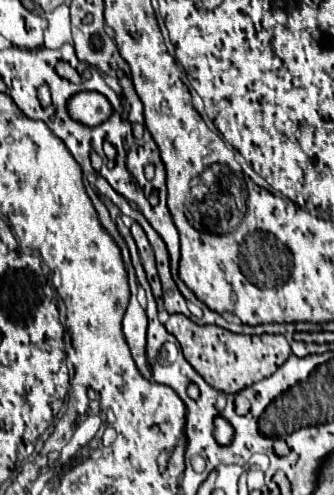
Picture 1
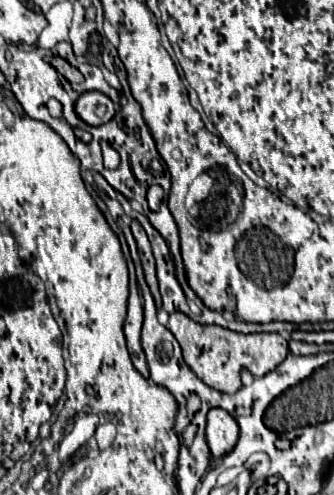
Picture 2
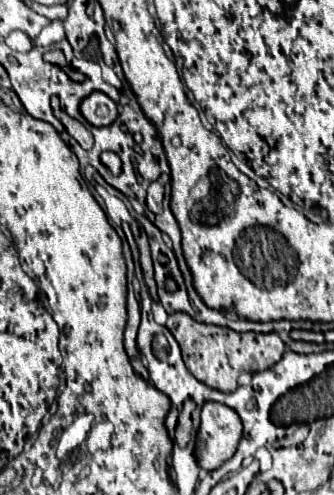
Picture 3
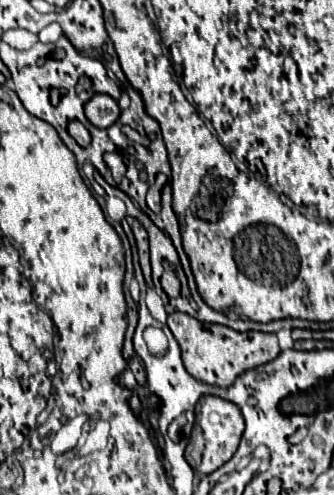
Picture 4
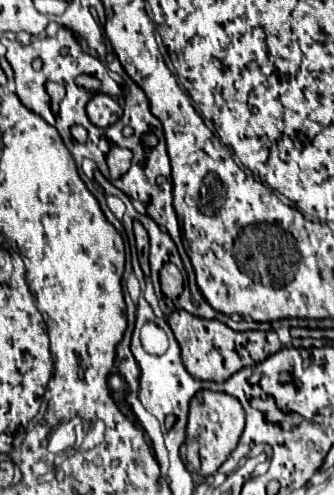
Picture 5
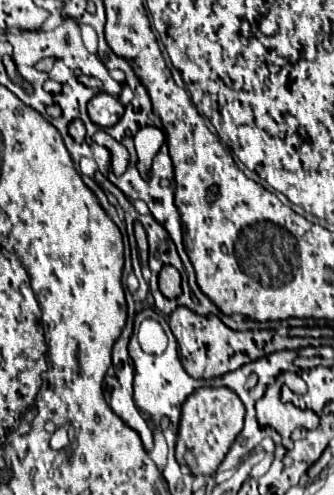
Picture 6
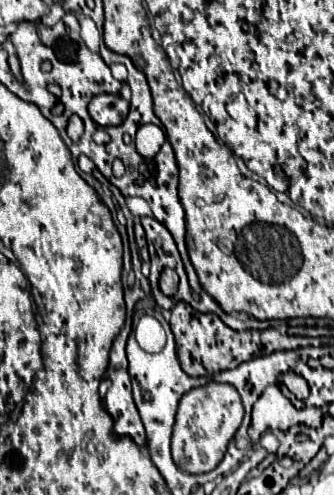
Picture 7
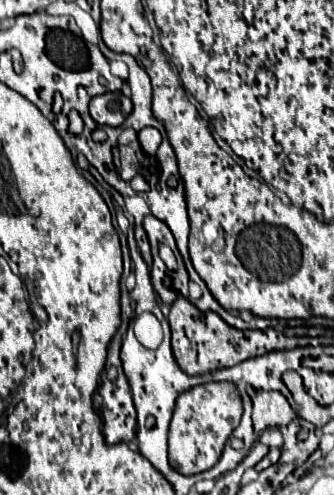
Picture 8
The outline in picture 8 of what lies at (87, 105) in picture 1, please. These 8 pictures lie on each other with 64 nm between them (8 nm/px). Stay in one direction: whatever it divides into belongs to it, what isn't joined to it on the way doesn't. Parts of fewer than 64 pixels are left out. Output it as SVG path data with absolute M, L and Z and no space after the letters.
M106 92L90 100L90 116L98 124L122 126L130 110L132 110L132 102L122 92Z

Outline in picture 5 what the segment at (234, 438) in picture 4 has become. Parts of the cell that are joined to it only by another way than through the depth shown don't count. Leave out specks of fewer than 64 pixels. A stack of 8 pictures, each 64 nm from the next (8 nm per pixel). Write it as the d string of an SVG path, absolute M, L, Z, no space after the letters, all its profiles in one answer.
M210 390L200 392L198 398L192 400L190 412L188 412L185 458L183 461L186 463L186 456L190 449L194 453L197 452L200 459L200 465L193 468L194 471L197 471L196 473L202 472L204 476L214 474L222 466L222 462L226 462L226 458L232 454L232 450L238 446L242 430L244 430L244 408L236 398L232 398L224 392L210 392Z

